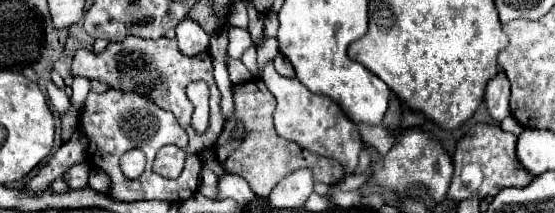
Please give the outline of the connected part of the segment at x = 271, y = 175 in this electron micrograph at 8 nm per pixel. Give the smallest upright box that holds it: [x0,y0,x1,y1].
[215,81,345,197]

